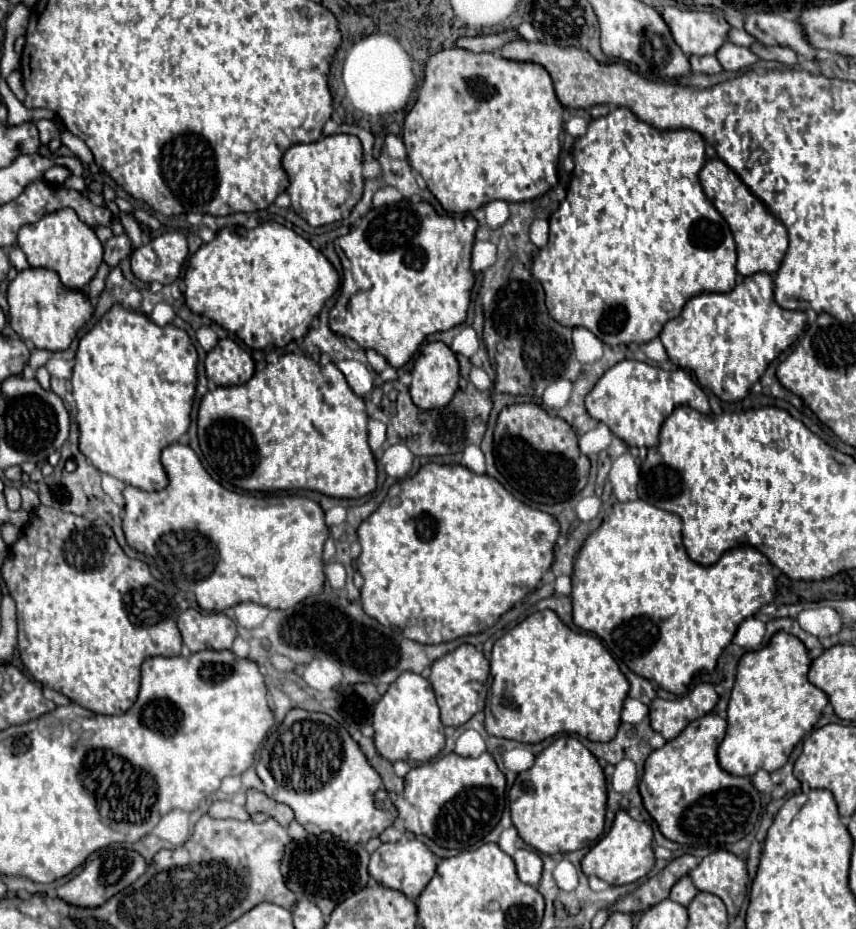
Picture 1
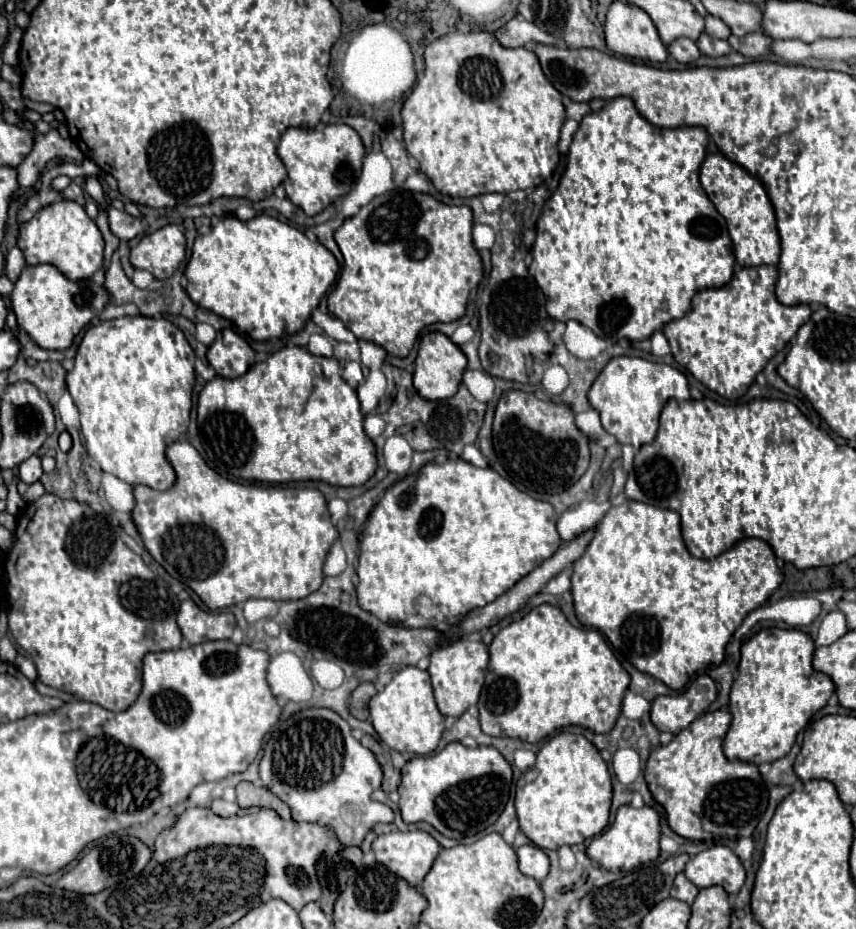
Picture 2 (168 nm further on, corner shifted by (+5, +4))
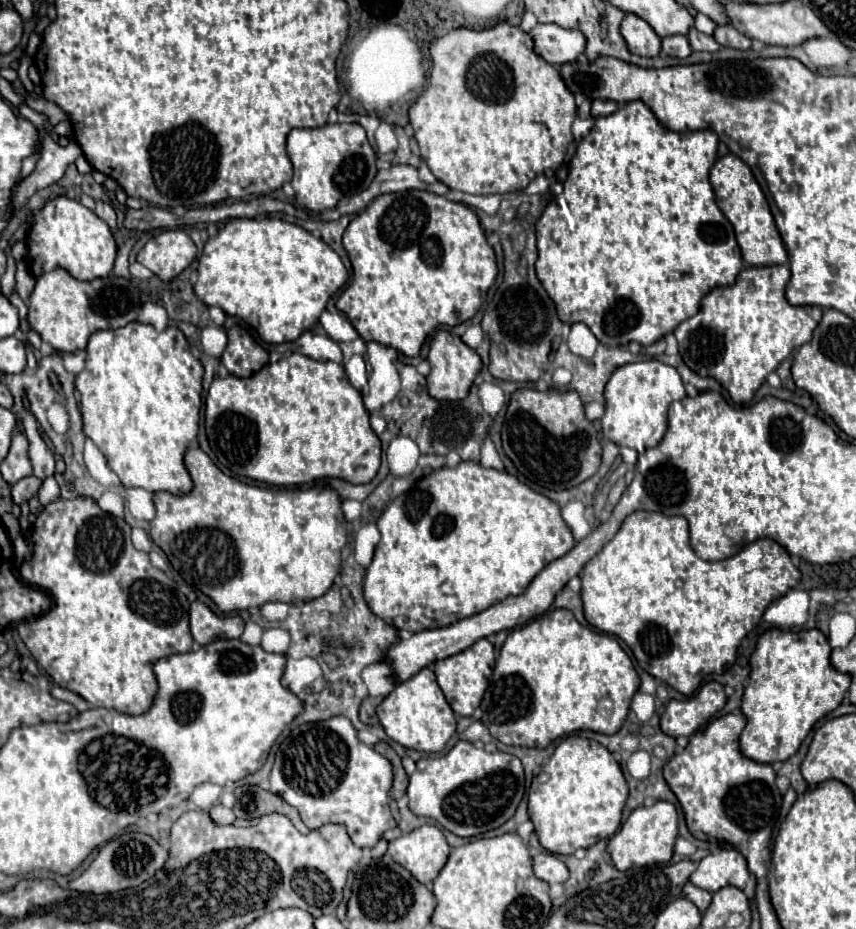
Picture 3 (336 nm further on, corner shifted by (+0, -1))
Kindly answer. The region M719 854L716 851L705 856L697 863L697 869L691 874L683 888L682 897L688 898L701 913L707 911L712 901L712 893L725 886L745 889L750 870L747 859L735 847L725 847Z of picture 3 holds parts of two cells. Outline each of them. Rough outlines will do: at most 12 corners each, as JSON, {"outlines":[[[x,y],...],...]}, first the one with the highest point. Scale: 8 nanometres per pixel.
{"outlines":[[[735,847],[697,863],[691,884],[711,893],[745,889],[747,859]],[[686,882],[682,897],[691,900],[701,913],[712,901],[711,892]]]}

